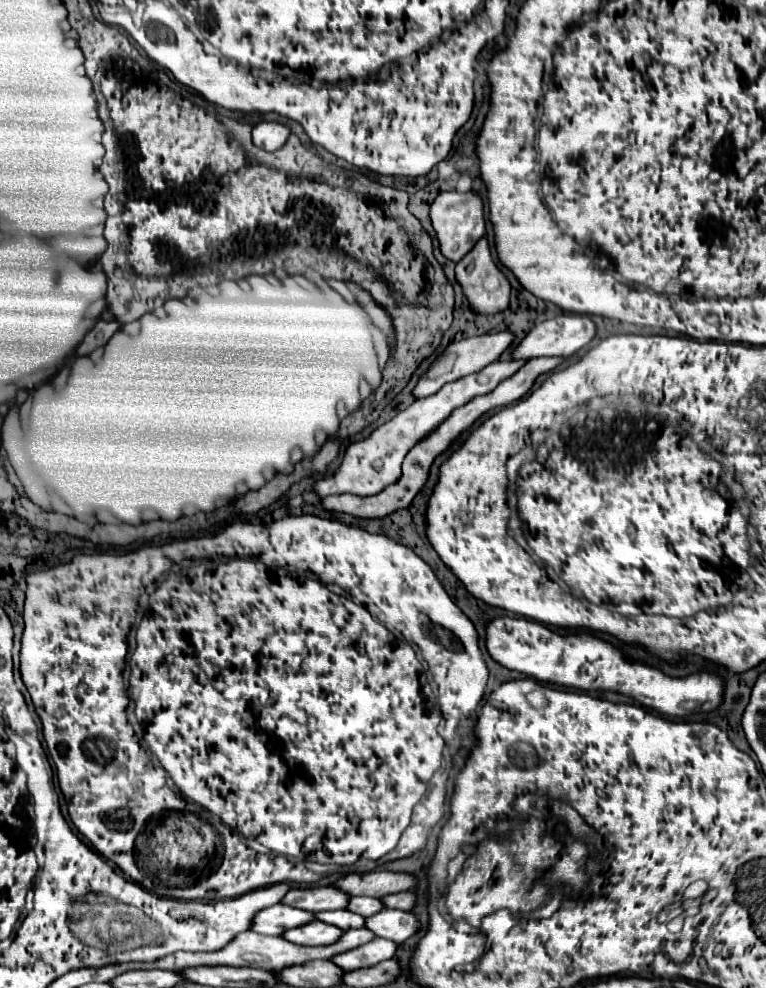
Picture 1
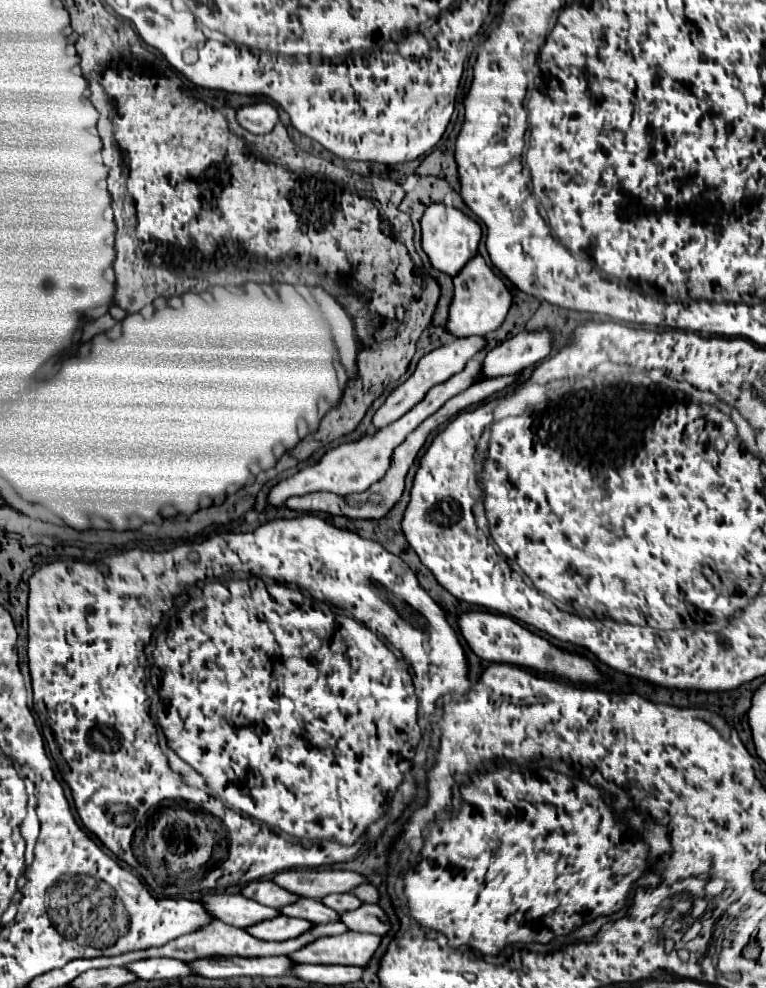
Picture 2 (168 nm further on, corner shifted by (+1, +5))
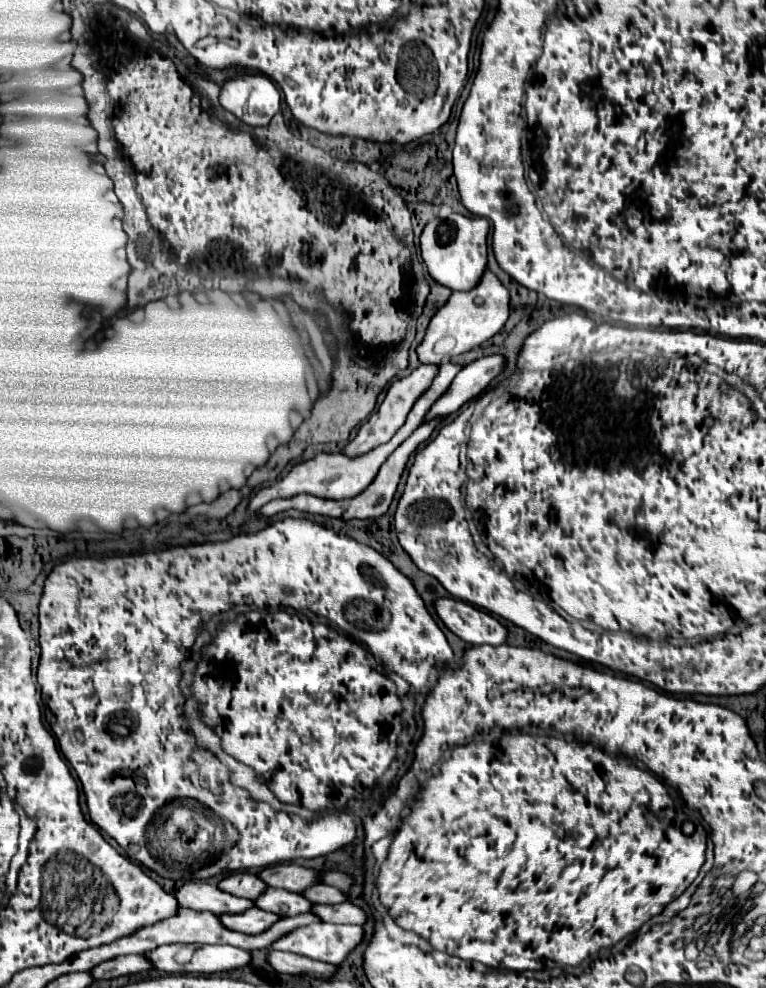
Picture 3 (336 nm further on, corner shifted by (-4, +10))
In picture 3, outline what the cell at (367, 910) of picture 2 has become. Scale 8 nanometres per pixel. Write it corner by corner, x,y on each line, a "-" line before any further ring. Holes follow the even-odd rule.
353,902
335,904
335,906
315,904
313,914
317,914
321,920
331,922
331,924
359,924
359,926
363,926
367,922
367,914
363,912
363,908
355,906

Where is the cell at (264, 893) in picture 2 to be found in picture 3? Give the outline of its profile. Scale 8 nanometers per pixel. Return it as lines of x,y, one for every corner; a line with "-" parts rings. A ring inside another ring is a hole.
235,872
227,878
223,878
219,882
219,888
223,888
225,892
229,892
233,896
243,896
243,898
255,900
267,890
267,884
263,880
259,880
259,876
253,872

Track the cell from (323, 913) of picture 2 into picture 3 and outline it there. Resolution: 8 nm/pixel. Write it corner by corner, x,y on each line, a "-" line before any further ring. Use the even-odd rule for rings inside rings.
267,888
267,892
263,892
263,896
255,900
255,904
257,908
279,916
297,916
303,912
311,912
313,908
313,902
303,898
303,894
295,894
279,888

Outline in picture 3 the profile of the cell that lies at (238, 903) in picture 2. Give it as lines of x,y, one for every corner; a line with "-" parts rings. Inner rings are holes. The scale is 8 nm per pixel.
187,882
181,888
177,888
175,898
179,900
181,908
207,910
207,912
215,912
217,916
239,914
249,908
255,908
253,900
231,896
207,882

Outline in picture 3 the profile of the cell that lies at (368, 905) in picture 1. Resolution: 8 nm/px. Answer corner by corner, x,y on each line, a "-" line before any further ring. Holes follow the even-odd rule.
315,884
313,888
307,888
303,892
305,898
309,898
311,902
315,904
341,904
341,902
347,902
347,896
333,888
333,886
327,886
327,884

